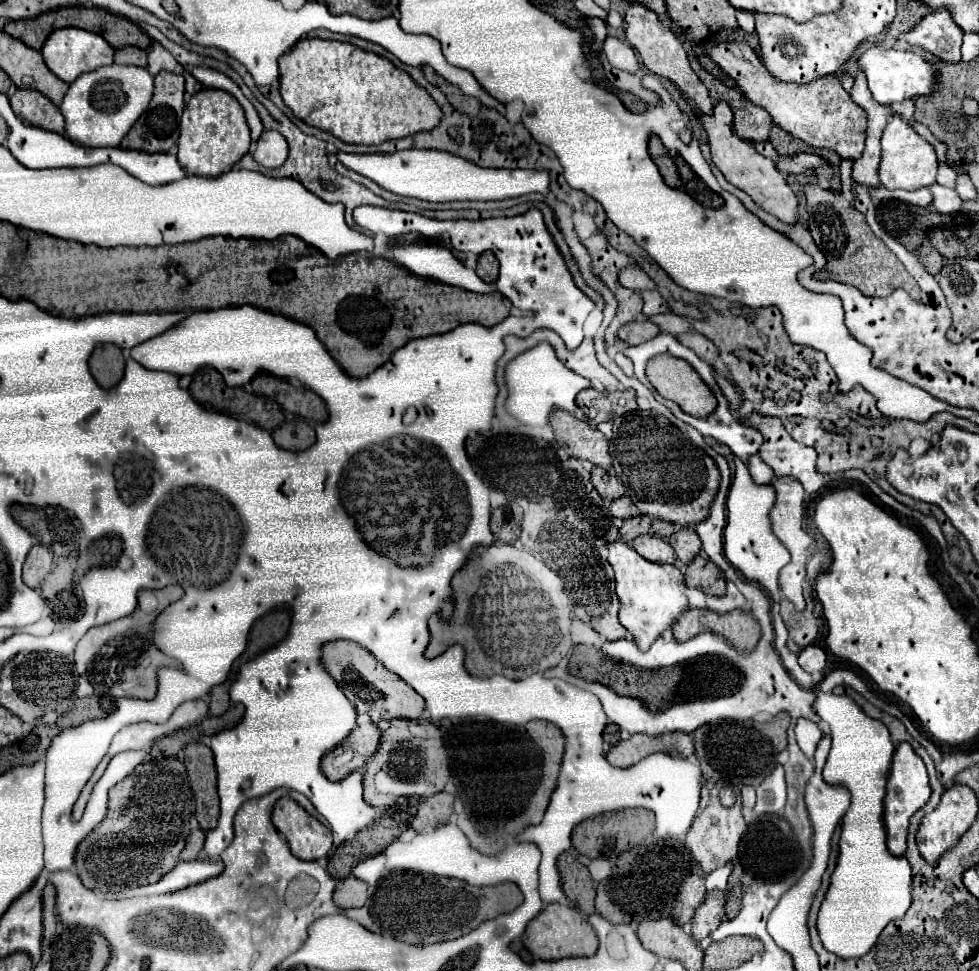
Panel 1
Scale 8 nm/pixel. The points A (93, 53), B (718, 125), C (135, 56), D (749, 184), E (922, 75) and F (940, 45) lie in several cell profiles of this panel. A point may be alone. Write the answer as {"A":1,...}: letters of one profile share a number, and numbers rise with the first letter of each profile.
{"A":1,"B":2,"C":3,"D":2,"E":4,"F":5}

